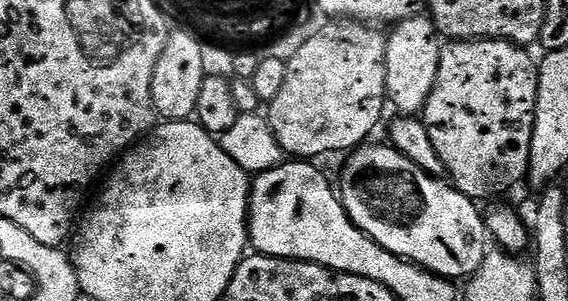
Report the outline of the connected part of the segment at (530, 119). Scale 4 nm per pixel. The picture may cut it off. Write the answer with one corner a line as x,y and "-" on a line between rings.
475,38
473,40
454,40
443,45
440,64
436,72
436,80
432,92
428,96
426,106
420,115
422,123
428,128
428,136
432,136
432,144
436,152
440,152
440,160
444,160
444,168
449,181
455,190
464,196
475,200
494,198
505,190
510,190
518,181
527,177
530,168
530,149
532,148
532,132
534,131
534,109
538,99
538,66
536,58
530,55
529,49
523,48
516,42
508,42
501,38

